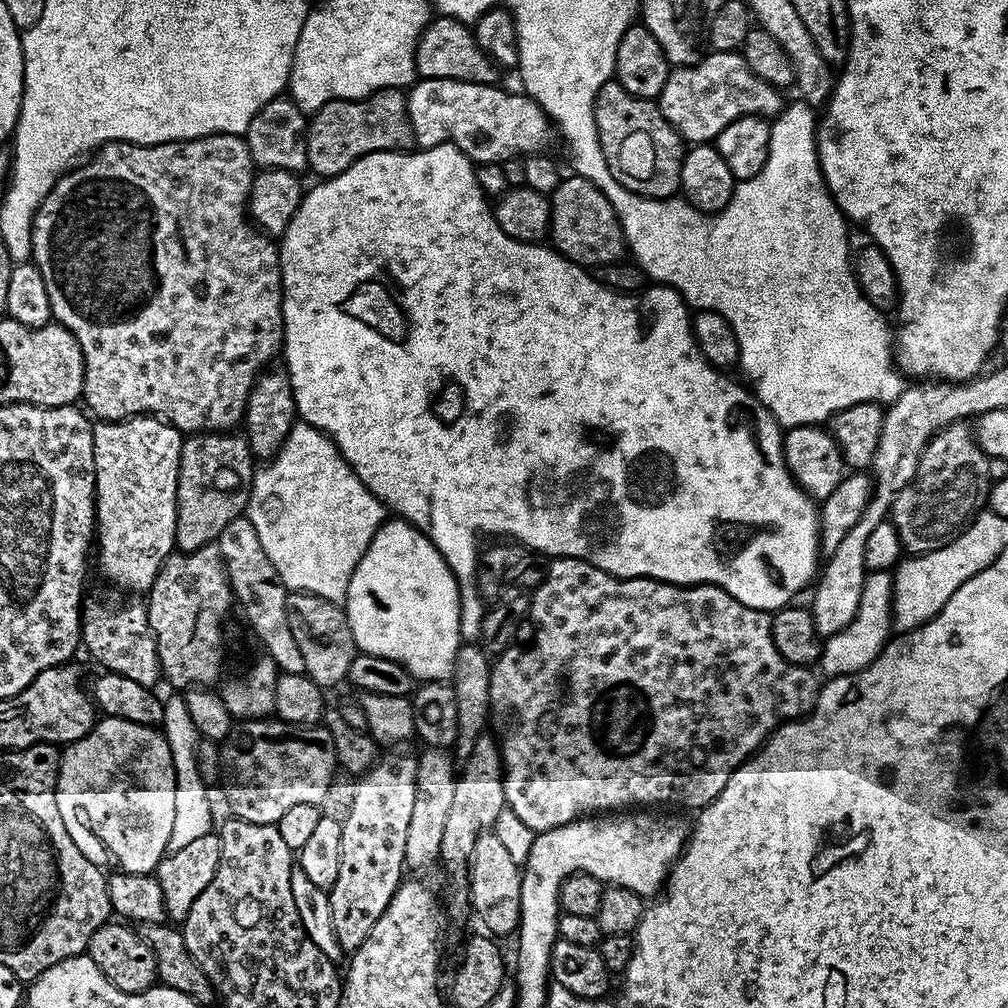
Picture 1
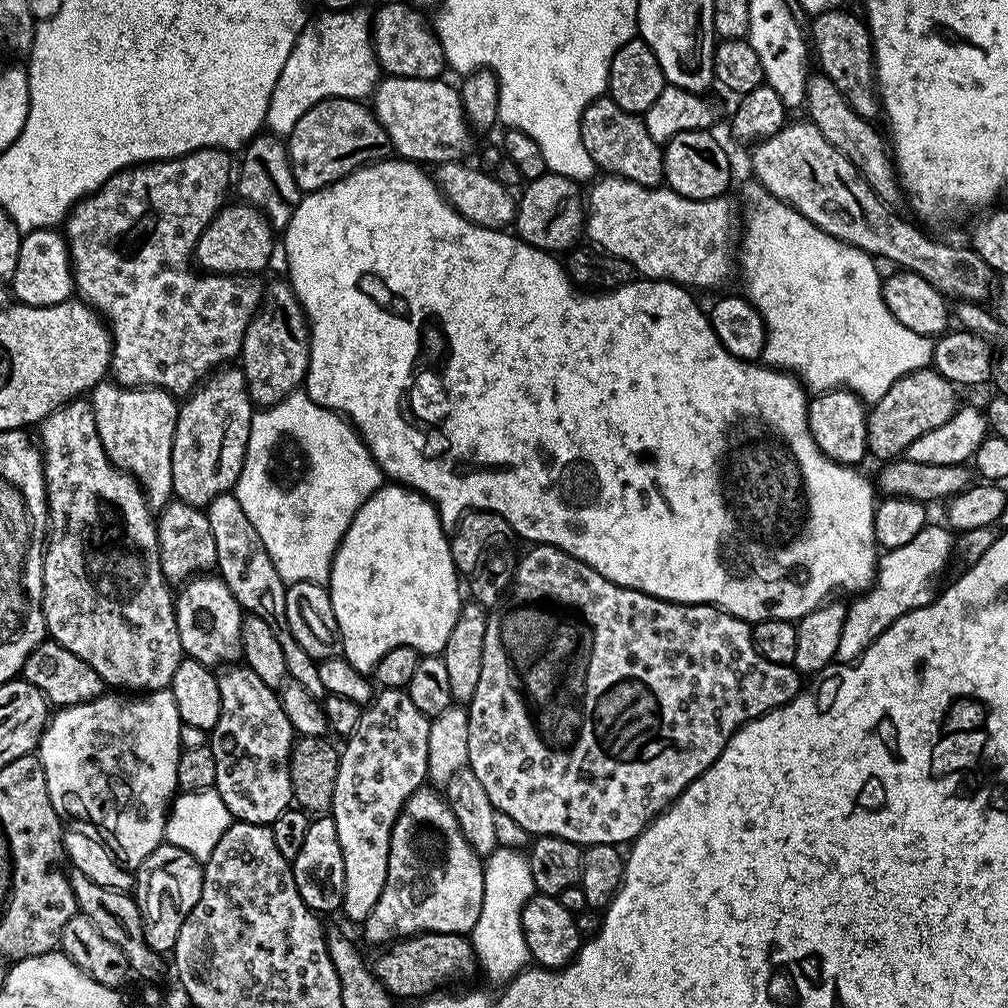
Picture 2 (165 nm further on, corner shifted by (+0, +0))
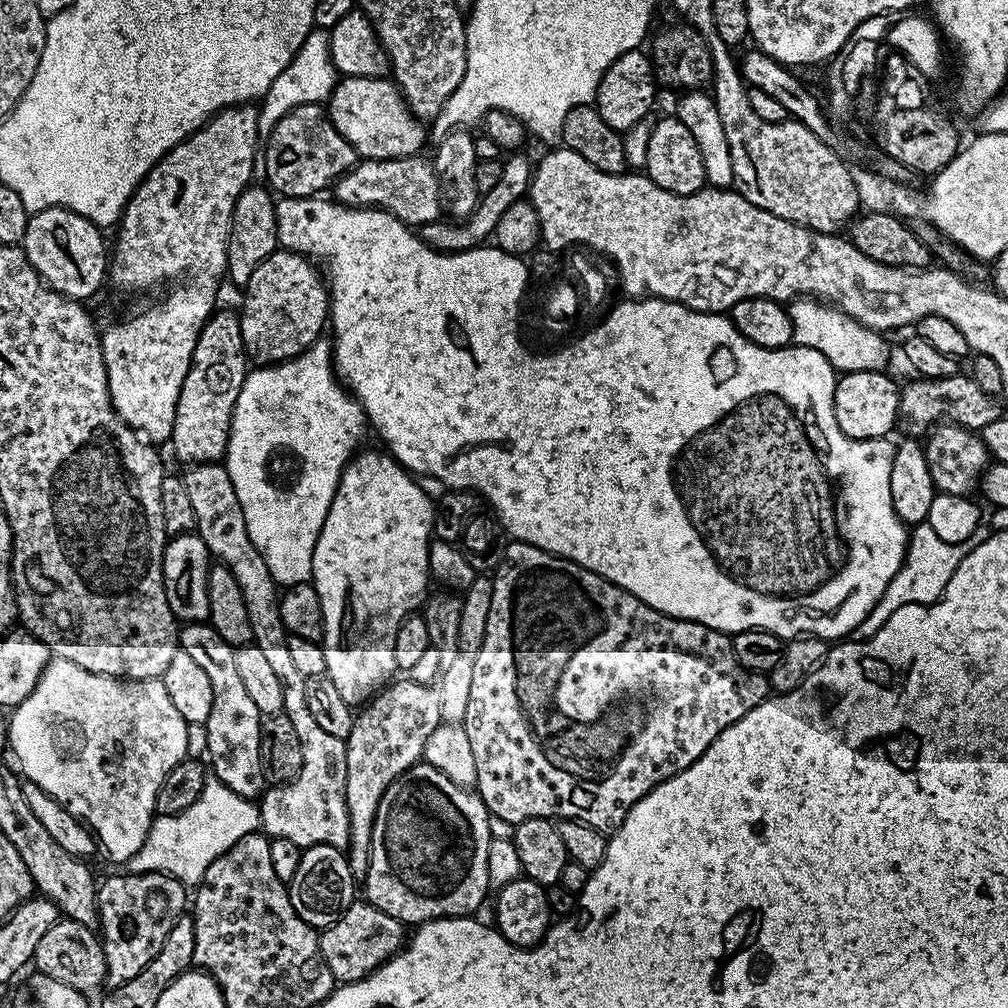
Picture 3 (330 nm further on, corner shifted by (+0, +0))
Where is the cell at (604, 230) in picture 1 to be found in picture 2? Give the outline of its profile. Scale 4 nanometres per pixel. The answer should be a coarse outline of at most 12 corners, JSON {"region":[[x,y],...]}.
{"region":[[549,171],[518,196],[515,235],[564,254],[586,232],[581,185]]}

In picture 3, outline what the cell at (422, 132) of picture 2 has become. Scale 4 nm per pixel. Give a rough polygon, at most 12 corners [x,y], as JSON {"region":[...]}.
{"region":[[345,76],[326,112],[365,160],[420,148],[421,121],[391,79]]}

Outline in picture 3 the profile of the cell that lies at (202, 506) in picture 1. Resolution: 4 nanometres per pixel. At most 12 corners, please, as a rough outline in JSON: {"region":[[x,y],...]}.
{"region":[[213,311],[178,394],[184,466],[227,457],[250,361],[235,311]]}

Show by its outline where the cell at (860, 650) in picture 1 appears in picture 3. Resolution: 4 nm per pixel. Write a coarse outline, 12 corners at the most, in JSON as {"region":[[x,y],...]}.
{"region":[[915,525],[903,566],[874,610],[850,633],[856,642],[882,630],[902,606],[933,604],[970,550],[990,534],[962,542]]}

